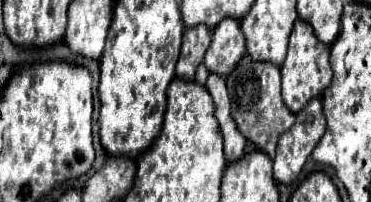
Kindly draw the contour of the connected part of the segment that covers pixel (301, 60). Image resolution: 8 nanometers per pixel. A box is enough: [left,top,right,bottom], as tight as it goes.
[280,19,332,113]

